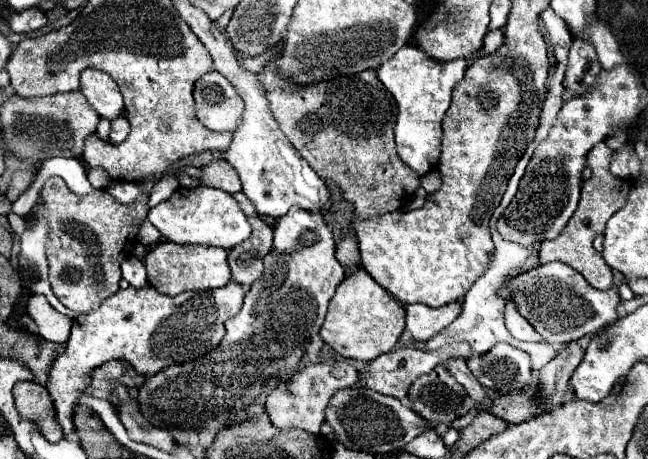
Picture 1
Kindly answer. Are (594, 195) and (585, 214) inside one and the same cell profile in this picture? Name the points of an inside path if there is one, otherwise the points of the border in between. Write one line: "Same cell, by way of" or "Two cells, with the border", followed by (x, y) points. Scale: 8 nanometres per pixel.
Same cell, by way of (591, 205)

